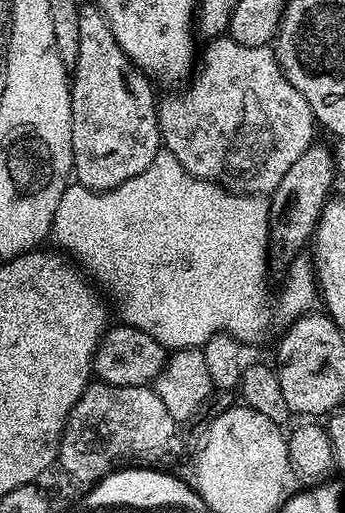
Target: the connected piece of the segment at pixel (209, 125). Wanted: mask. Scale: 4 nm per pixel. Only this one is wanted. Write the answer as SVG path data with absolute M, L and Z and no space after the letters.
M229 35L213 38L206 54L201 54L200 64L193 74L194 86L183 91L179 97L166 97L157 102L158 131L162 135L165 152L170 153L182 164L184 171L193 177L213 181L224 189L247 195L269 195L284 179L288 167L304 155L309 145L315 144L314 112L296 87L288 83L278 66L273 48L244 47L237 45Z

